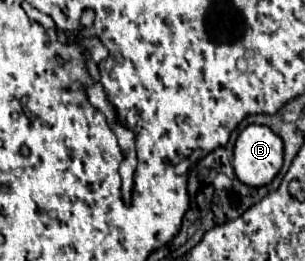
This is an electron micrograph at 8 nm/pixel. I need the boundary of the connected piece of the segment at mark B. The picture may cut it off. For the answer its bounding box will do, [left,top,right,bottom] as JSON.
[233,125,283,185]

